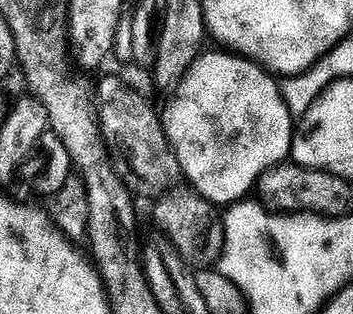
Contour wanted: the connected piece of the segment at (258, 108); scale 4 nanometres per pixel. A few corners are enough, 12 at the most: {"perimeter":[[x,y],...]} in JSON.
{"perimeter":[[205,53],[163,111],[171,151],[225,141],[236,205],[290,158],[295,125],[254,61]]}

